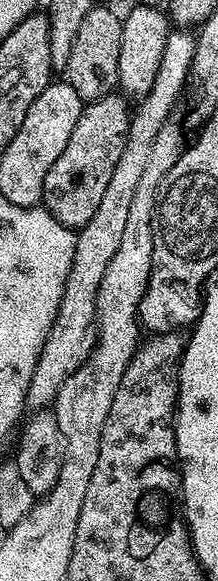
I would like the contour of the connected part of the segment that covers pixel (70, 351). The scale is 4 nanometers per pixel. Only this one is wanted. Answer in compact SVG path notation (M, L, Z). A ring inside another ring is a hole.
M170 31L167 46L163 46L159 74L155 74L151 90L147 90L147 94L140 97L132 109L123 154L119 154L119 162L115 162L115 170L107 181L103 199L99 202L91 222L87 222L77 232L75 258L71 262L71 270L63 286L63 298L59 302L55 322L35 366L35 374L31 374L31 382L27 386L26 409L48 409L59 394L59 386L63 386L63 382L67 382L67 378L75 374L75 370L79 370L79 366L83 366L86 358L93 353L93 346L97 343L97 295L103 282L103 274L107 274L107 265L111 258L115 258L115 250L119 250L119 242L123 239L123 230L127 223L127 213L131 210L131 198L135 196L135 186L139 186L139 178L143 178L143 170L151 159L151 146L155 146L155 137L165 123L170 121L169 111L190 79L196 45L197 38L192 31Z

